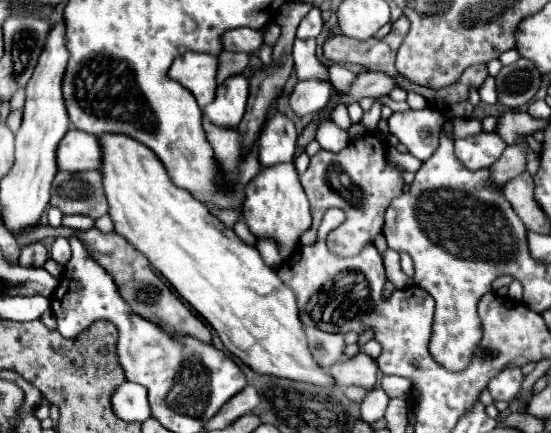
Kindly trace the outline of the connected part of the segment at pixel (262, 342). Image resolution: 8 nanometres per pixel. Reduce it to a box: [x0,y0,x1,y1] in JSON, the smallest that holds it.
[100,135,336,385]

